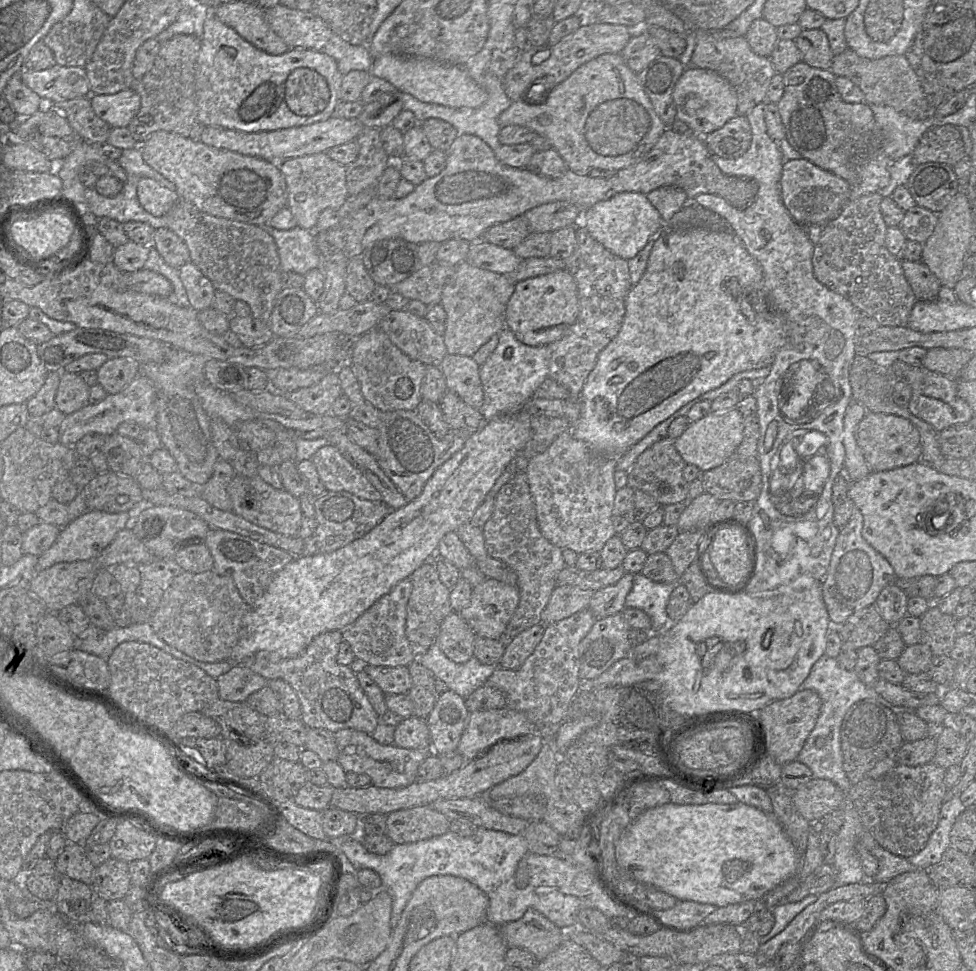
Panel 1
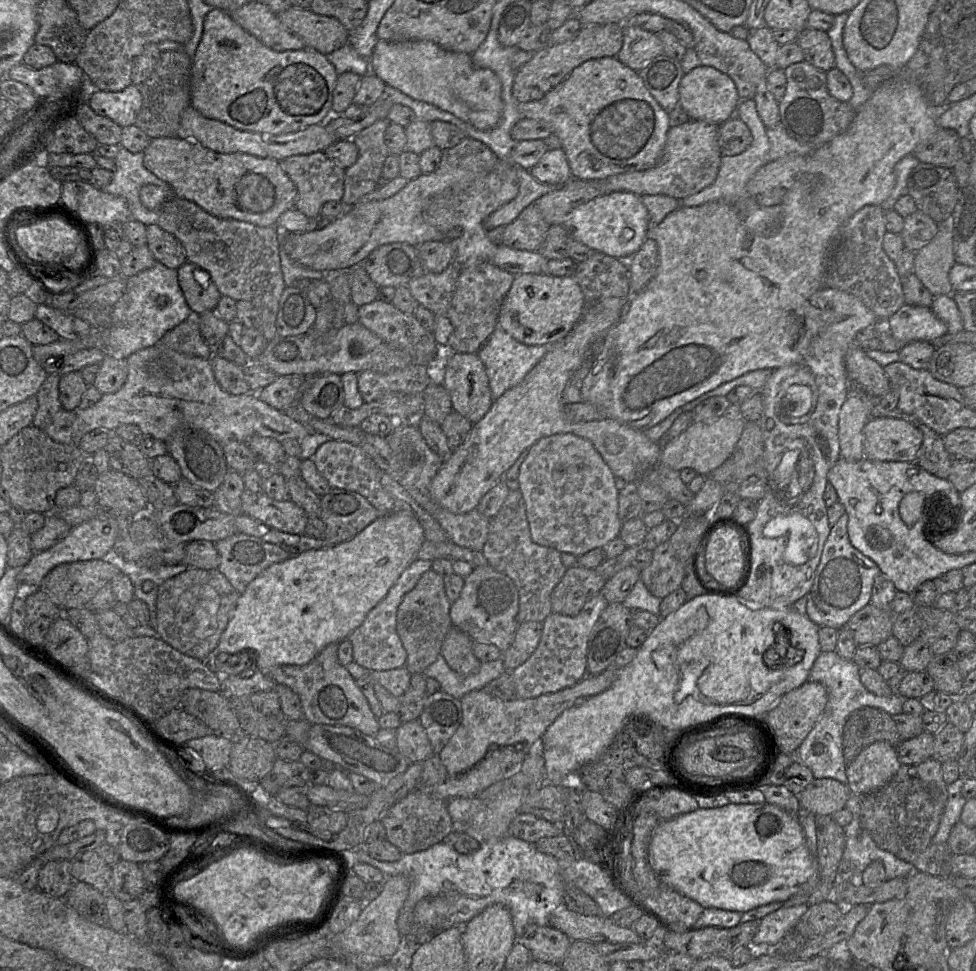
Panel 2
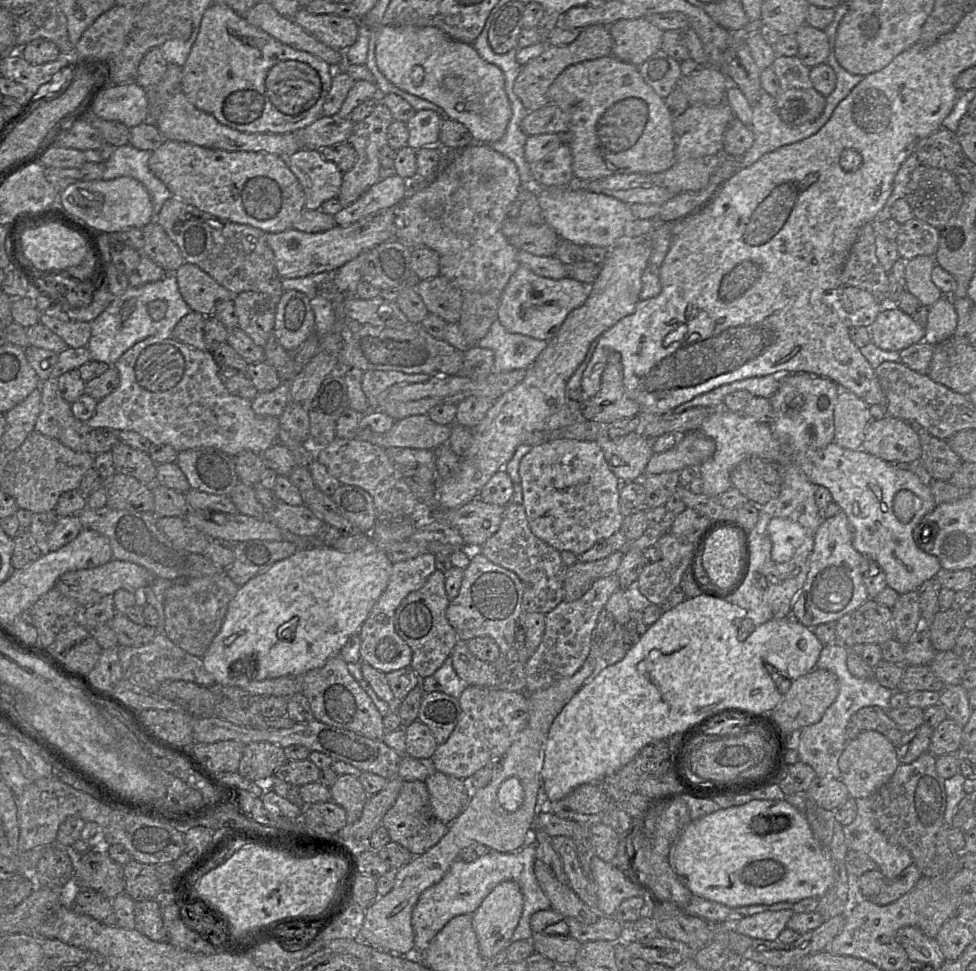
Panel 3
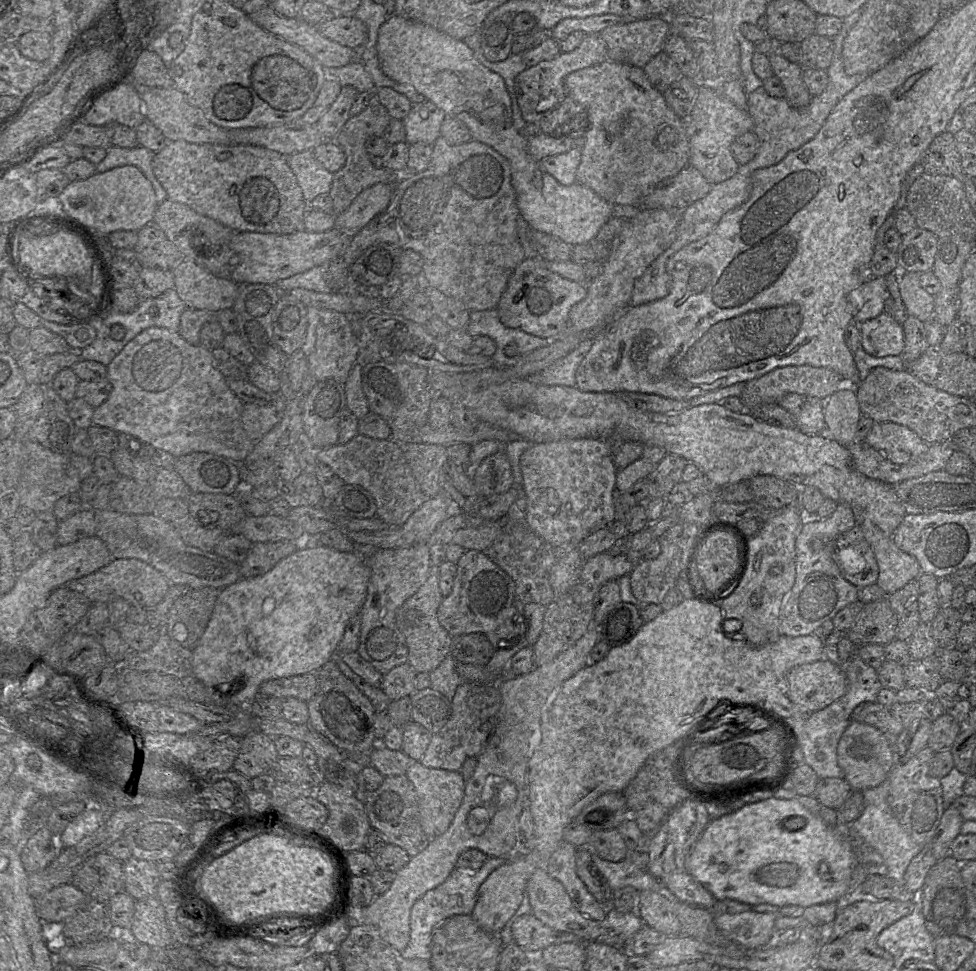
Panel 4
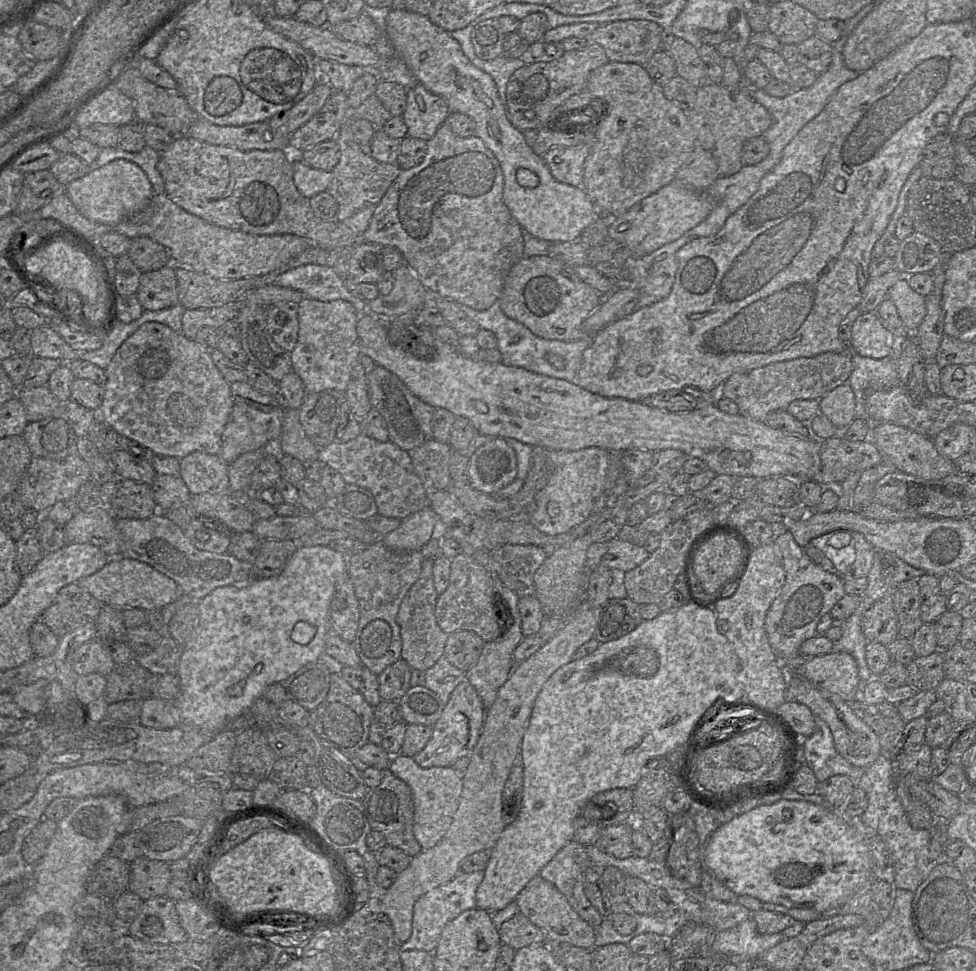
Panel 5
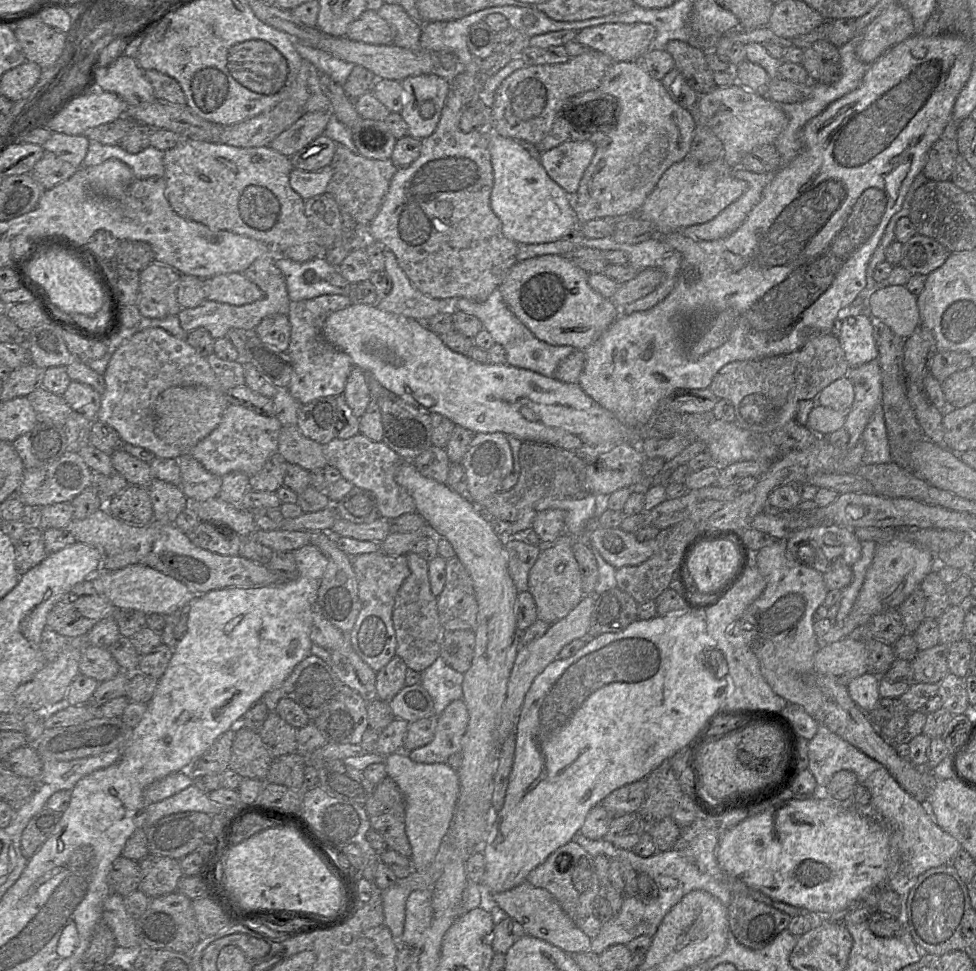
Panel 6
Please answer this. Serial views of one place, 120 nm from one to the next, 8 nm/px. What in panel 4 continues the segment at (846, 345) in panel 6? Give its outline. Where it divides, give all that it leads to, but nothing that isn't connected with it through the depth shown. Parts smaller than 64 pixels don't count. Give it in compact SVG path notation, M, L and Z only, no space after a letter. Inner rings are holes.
M882 312L873 319L859 324L861 346L874 357L901 355L904 345L903 325L890 314Z

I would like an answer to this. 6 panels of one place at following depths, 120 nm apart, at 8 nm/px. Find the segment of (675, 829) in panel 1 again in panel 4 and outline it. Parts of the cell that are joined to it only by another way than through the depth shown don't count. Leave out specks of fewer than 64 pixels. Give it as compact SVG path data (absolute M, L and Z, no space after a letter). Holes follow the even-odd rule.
M769 798L756 803L748 804L738 811L721 816L717 819L711 819L686 859L686 868L689 874L698 883L704 886L716 900L731 899L749 905L770 904L778 907L785 905L797 905L806 908L816 904L837 902L847 891L855 866L855 852L838 828L826 825L818 814L811 813L796 800L776 798Z

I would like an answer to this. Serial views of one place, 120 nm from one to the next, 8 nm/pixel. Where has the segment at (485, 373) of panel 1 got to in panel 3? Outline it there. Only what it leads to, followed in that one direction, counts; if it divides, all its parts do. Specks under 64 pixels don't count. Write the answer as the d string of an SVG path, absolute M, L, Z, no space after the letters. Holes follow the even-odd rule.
M496 319L477 346L494 352L493 372L501 373L527 369L547 347L547 344L548 341L508 332ZM521 344L525 345L525 351L518 353L517 347Z

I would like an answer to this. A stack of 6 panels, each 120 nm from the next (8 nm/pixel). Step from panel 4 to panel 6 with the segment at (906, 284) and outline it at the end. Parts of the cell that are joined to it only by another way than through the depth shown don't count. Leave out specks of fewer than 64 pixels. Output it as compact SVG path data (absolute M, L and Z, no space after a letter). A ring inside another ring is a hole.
M905 285L879 286L869 298L869 308L871 316L881 320L903 339L920 325L917 296Z

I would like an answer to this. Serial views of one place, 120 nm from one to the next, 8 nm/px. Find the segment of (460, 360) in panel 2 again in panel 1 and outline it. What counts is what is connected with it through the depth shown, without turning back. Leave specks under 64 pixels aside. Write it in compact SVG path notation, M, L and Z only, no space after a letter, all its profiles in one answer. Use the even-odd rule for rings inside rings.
M447 354L438 366L448 391L456 393L464 402L480 410L484 392L480 379L480 366L472 357Z

